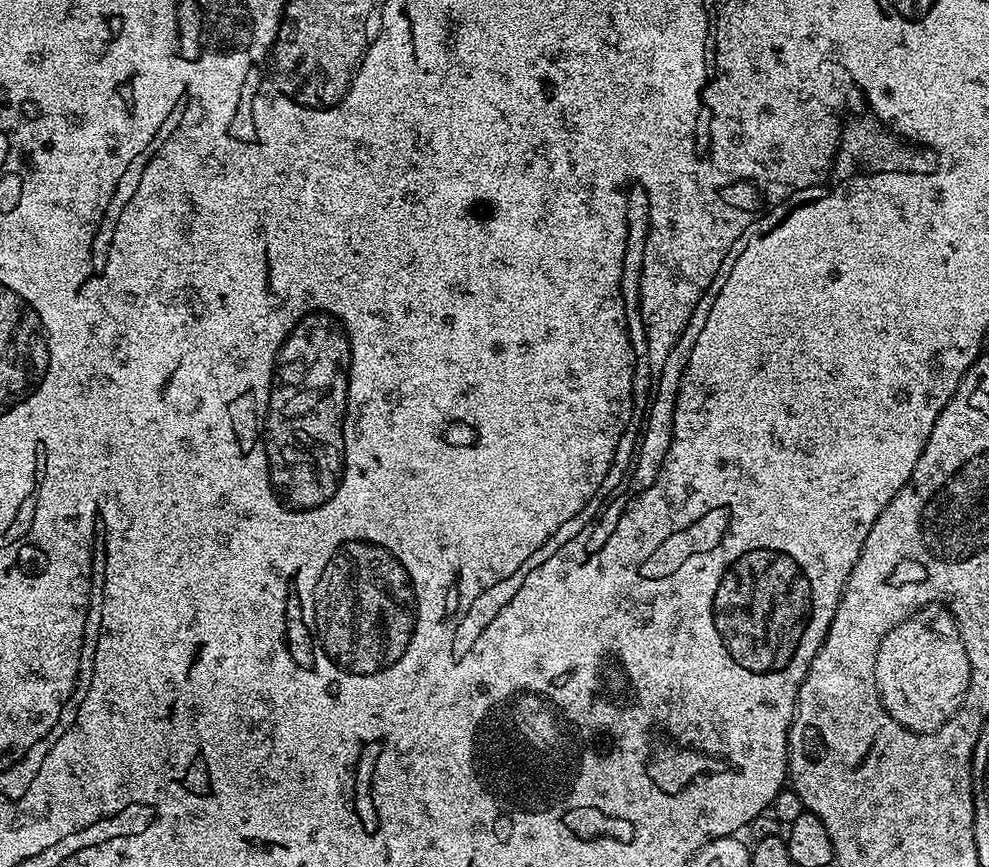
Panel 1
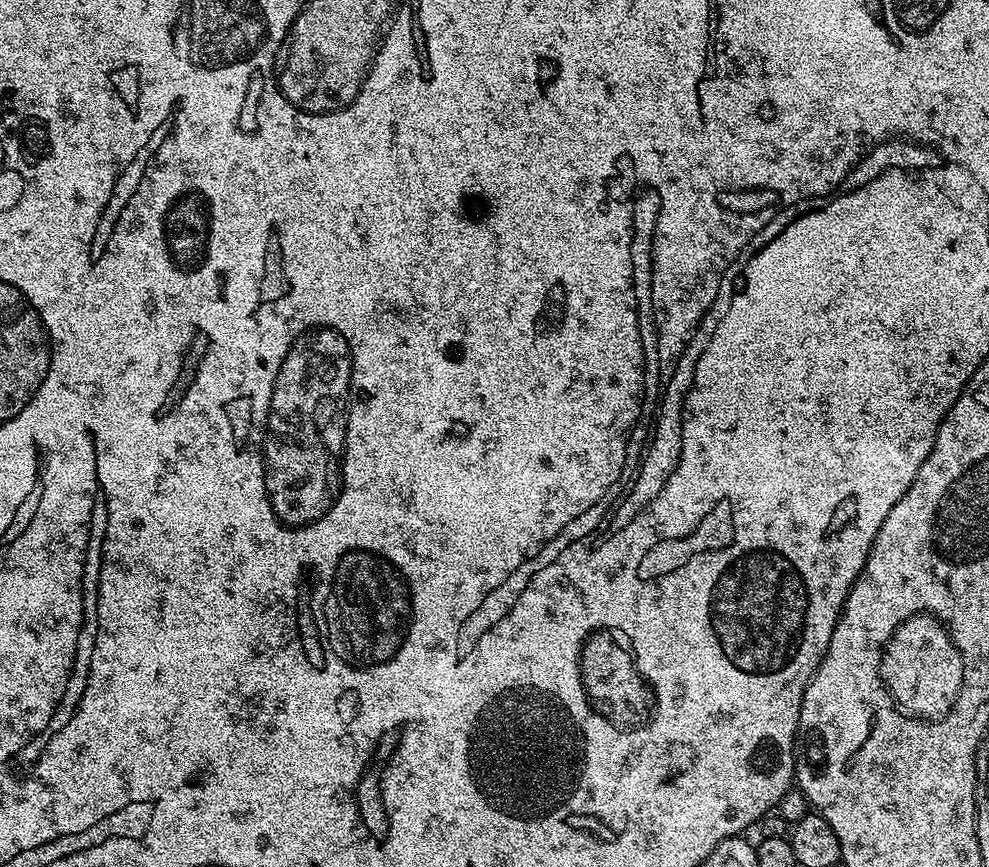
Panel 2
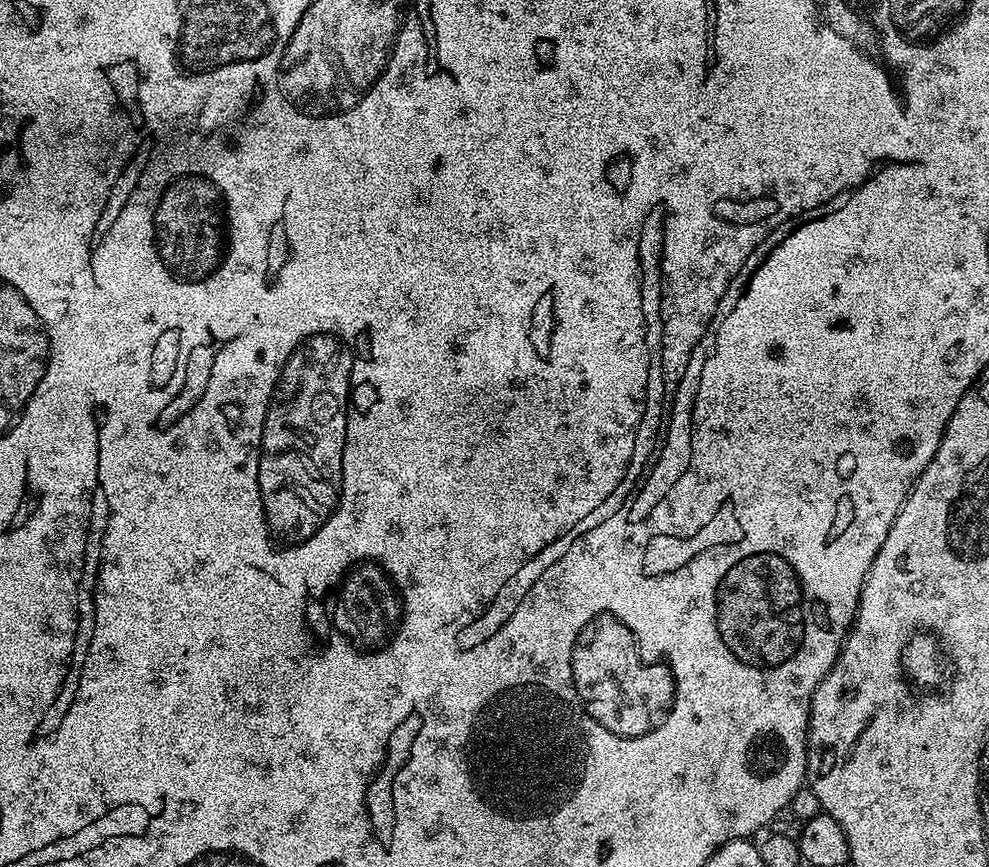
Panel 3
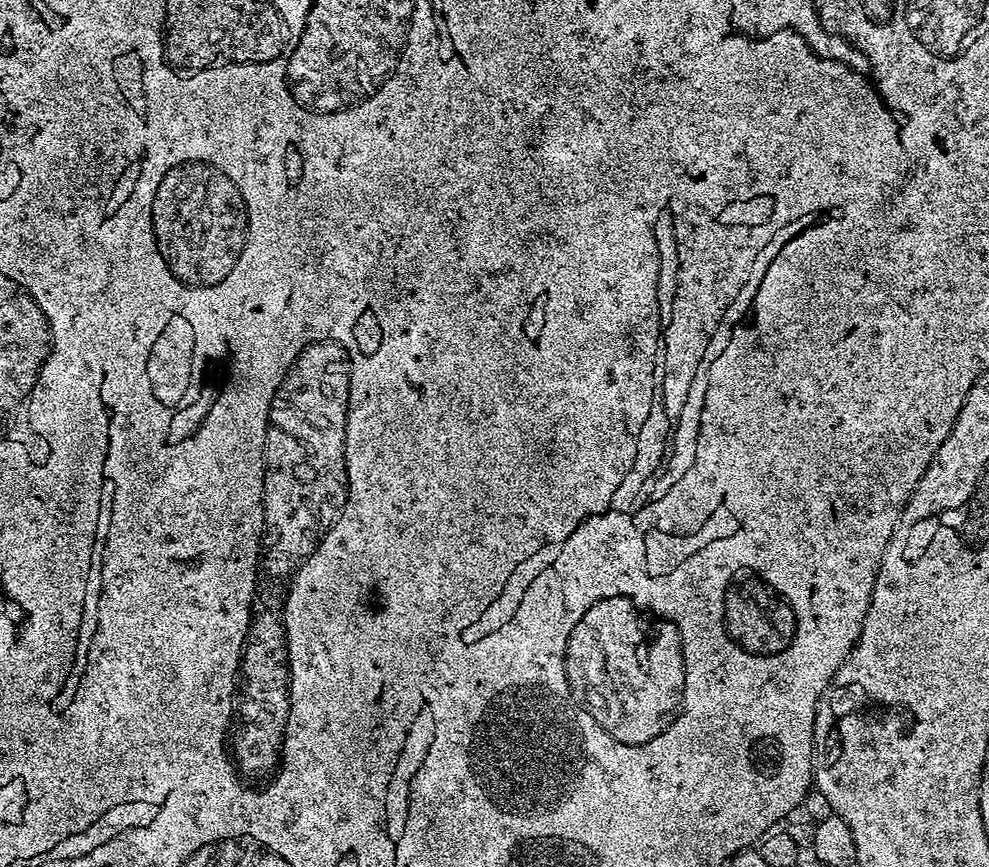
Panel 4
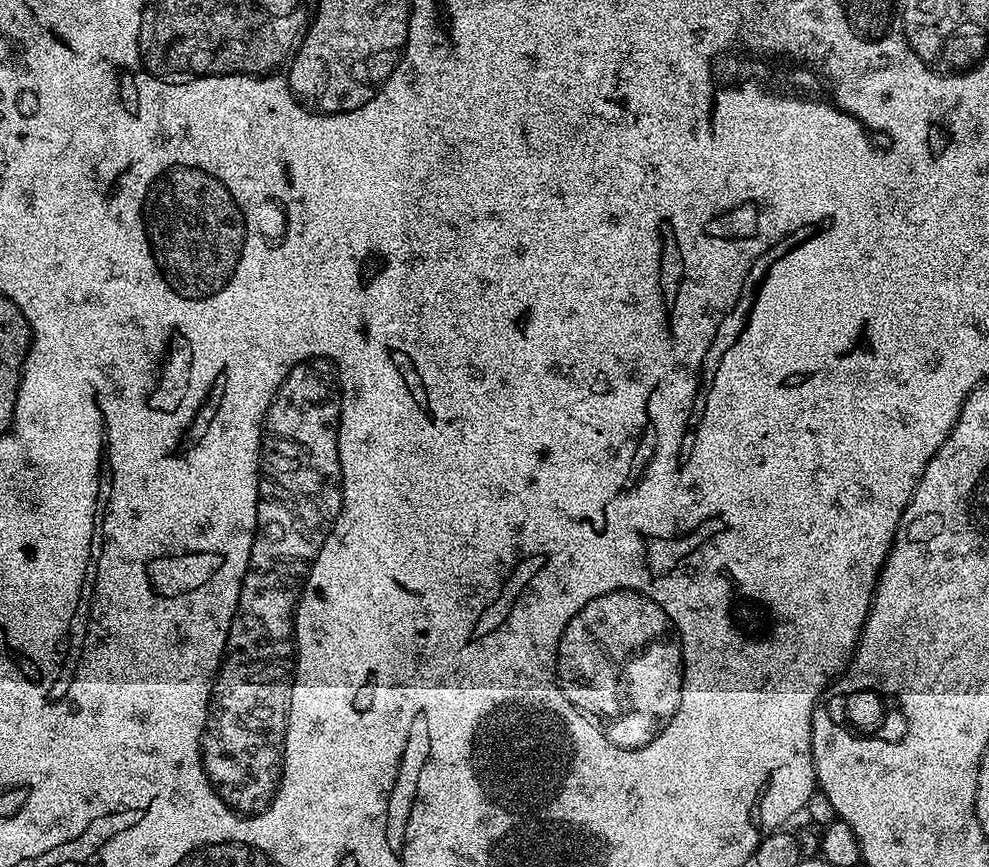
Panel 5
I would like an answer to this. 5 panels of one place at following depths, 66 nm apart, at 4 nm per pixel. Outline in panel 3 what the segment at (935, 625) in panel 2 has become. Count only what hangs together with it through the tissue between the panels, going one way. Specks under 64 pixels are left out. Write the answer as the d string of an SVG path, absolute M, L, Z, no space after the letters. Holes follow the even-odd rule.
M912 628L908 636L904 636L904 644L900 644L900 652L896 652L896 680L900 680L900 716L912 716L912 708L920 708L924 700L948 700L952 696L952 688L956 688L956 676L960 676L960 668L956 668L956 656L952 656L952 648L948 648L948 640L944 640L944 632L940 628Z

